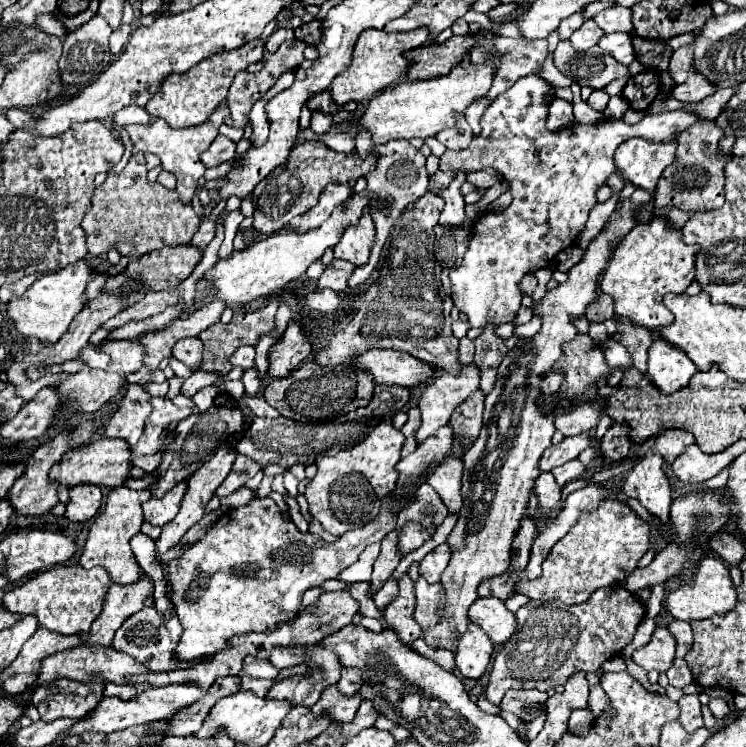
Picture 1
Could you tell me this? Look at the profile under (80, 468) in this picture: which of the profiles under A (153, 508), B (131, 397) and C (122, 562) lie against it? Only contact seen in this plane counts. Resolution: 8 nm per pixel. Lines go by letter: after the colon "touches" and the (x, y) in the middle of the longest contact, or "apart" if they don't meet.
A: apart
B: touches (116, 438)
C: touches (114, 487)

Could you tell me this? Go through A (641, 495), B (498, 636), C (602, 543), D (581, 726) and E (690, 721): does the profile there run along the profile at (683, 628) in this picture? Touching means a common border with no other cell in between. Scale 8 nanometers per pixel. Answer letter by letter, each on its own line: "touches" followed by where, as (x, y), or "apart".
A: apart
B: apart
C: apart
D: apart
E: apart

